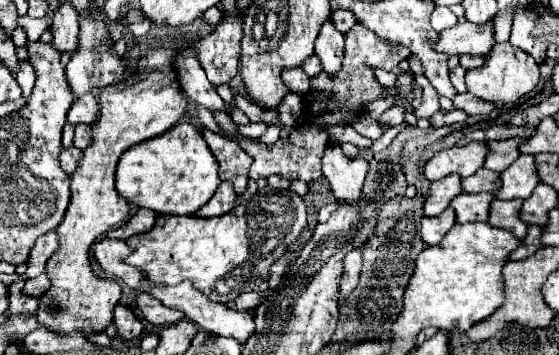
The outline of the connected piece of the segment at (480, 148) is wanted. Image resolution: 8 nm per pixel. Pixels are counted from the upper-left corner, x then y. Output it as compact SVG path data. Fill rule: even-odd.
M468 143L464 147L452 147L434 153L434 157L426 163L424 175L430 181L442 179L446 175L458 173L460 177L474 175L486 161L488 145L486 143Z

